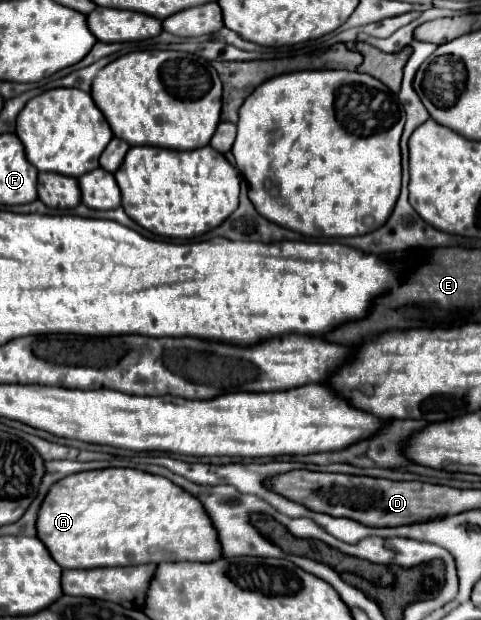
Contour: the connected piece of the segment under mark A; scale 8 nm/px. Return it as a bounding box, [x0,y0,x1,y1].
[37,468,221,568]

